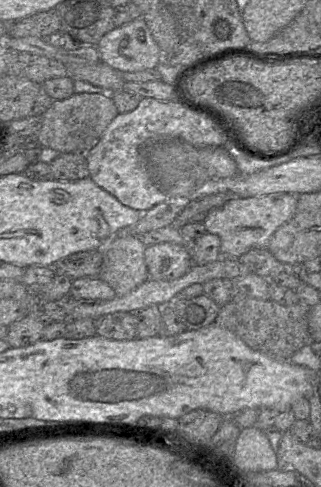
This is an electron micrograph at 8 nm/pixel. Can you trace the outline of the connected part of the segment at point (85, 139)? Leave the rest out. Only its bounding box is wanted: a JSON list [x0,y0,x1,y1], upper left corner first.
[37,93,119,153]

